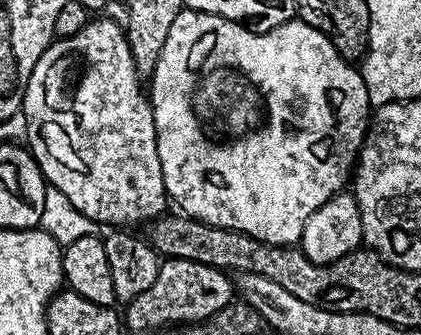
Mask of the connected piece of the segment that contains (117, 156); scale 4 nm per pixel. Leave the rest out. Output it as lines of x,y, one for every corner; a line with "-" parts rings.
96,16
88,21
86,28
82,28
82,32
74,32
74,36
56,38
48,45
46,52
42,52
38,64
34,64
34,72
30,76
28,87
24,89
22,119
24,118
25,124
28,125
26,146
36,157
36,162
44,173
45,183
58,188
58,192
62,192
62,196
66,196
66,200
70,200
70,204
78,208
78,212
82,212
101,227
108,226
104,228
136,228
132,226
138,225
139,222
151,223
161,217
170,206
170,199
162,180
162,160
158,160
158,140
154,128
152,103
145,87
144,90
140,87
140,82
142,82
142,76
136,70
125,27
118,25
107,16

